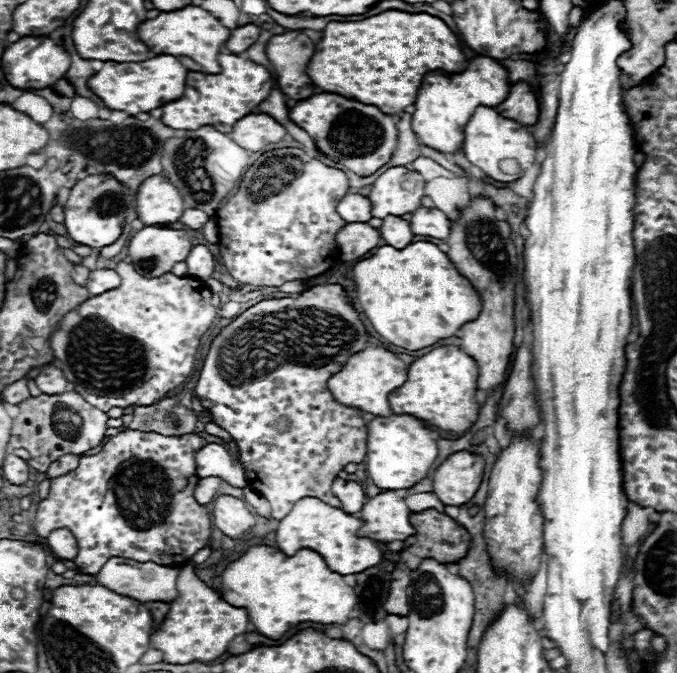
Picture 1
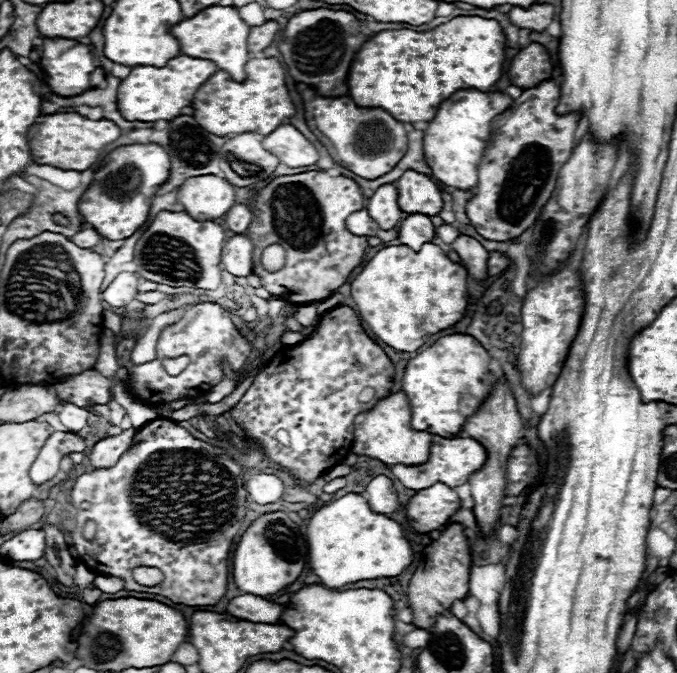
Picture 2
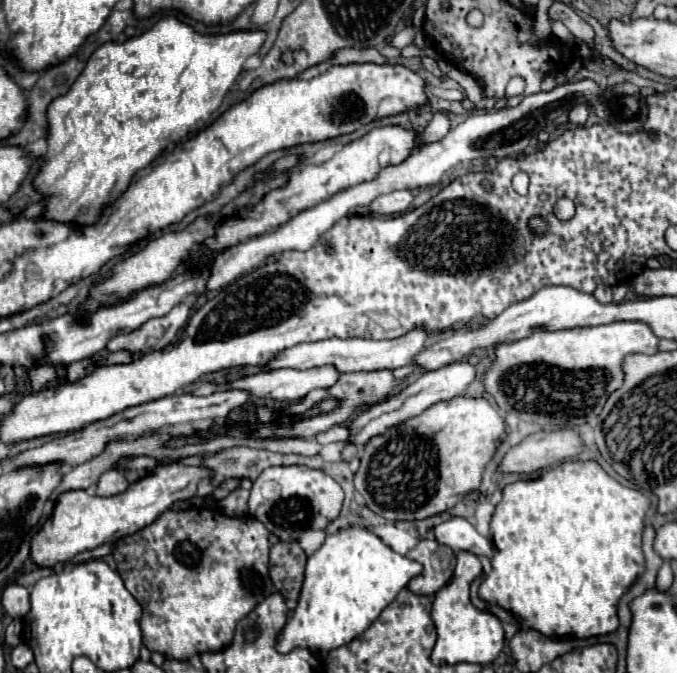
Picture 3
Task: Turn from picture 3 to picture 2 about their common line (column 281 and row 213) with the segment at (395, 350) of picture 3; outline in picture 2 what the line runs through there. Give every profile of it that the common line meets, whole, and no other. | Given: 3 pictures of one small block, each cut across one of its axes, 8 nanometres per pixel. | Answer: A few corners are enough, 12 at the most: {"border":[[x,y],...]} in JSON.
{"border":[[368,210],[348,216],[346,226],[356,236],[376,236],[378,224]]}

